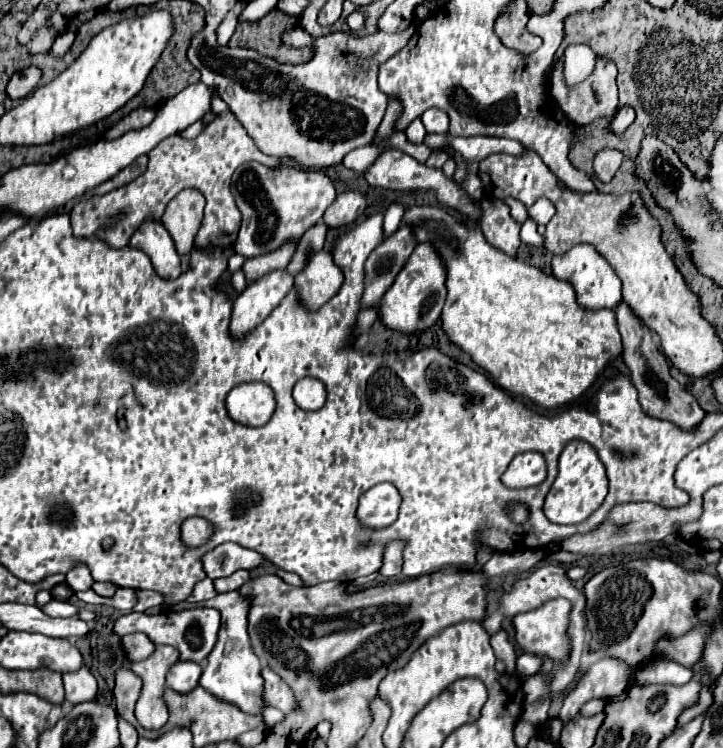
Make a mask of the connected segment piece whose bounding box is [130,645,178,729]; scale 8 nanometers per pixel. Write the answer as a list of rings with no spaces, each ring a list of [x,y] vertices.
[[[160,645],[148,659],[138,661],[130,667],[142,679],[142,693],[136,703],[136,717],[146,729],[160,729],[168,721],[168,707],[162,701],[162,693],[168,667],[176,661],[178,651],[174,647]]]

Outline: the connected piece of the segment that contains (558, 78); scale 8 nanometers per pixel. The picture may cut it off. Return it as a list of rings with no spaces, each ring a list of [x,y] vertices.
[[[562,59],[554,65],[554,73],[552,73],[552,97],[556,99],[558,107],[566,113],[566,117],[576,123],[576,125],[586,125],[590,121],[594,121],[596,117],[602,117],[602,115],[612,115],[618,107],[618,87],[616,87],[616,65],[608,59],[598,59],[596,61],[596,69],[594,73],[582,83],[578,85],[576,89],[570,89],[566,87],[564,83],[564,77],[562,77]]]

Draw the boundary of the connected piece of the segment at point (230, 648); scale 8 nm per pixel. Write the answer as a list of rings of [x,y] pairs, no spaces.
[[[230,591],[230,593],[218,593],[212,599],[190,603],[187,600],[182,601],[170,607],[171,610],[180,611],[183,609],[193,609],[197,607],[210,607],[218,609],[222,615],[222,627],[218,633],[218,641],[212,649],[212,653],[206,659],[206,665],[202,669],[202,679],[200,685],[212,693],[216,699],[232,703],[236,707],[240,707],[244,713],[260,713],[262,707],[266,705],[262,699],[262,677],[260,677],[260,661],[254,655],[252,647],[250,647],[250,639],[248,639],[248,609],[250,603],[238,593],[238,591]]]

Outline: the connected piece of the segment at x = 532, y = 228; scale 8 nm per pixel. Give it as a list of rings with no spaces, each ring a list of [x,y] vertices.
[[[526,219],[524,225],[522,225],[522,231],[520,231],[520,239],[528,245],[538,245],[542,247],[544,245],[544,239],[540,237],[540,233],[536,231],[536,223],[532,219]]]

